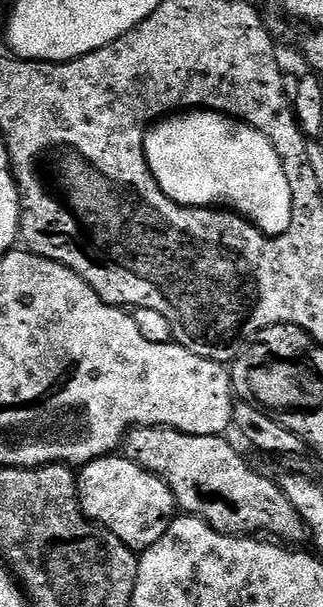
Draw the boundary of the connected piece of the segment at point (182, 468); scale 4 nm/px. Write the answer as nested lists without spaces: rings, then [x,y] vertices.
[[[150,425],[132,429],[123,439],[121,453],[141,468],[157,474],[171,488],[175,504],[184,514],[202,517],[219,533],[270,535],[283,543],[306,542],[307,524],[293,503],[289,503],[282,486],[250,469],[246,459],[227,439],[223,435],[189,435]]]

